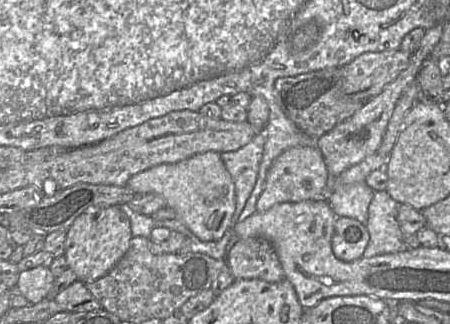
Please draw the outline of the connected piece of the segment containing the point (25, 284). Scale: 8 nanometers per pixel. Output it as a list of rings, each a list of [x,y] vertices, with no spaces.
[[[39,266],[19,273],[16,290],[30,304],[36,304],[48,297],[54,280],[55,277],[49,267]]]

